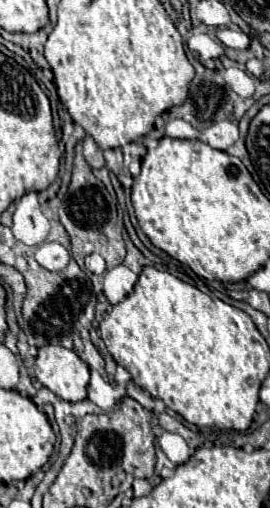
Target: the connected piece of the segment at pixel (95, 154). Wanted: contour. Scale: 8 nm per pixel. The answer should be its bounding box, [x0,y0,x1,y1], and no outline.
[83,136,105,168]

